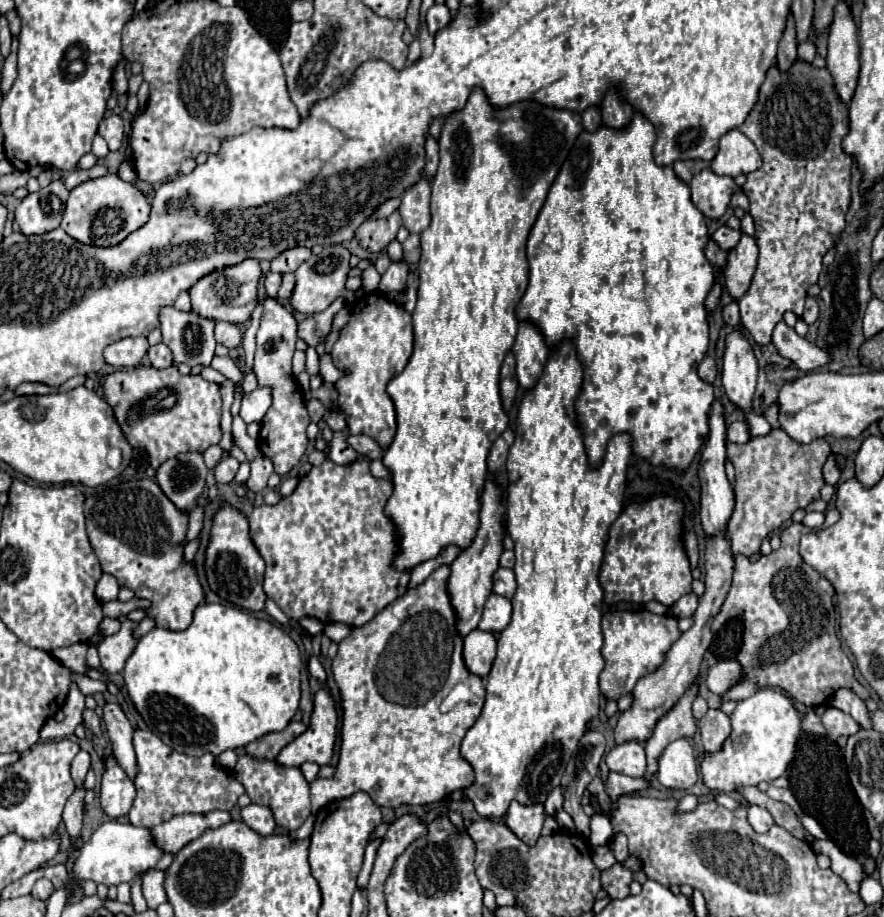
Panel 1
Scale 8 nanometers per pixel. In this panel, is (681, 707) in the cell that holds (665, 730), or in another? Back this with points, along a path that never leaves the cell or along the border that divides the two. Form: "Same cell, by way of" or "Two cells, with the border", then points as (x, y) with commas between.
Same cell, by way of (672, 718)

